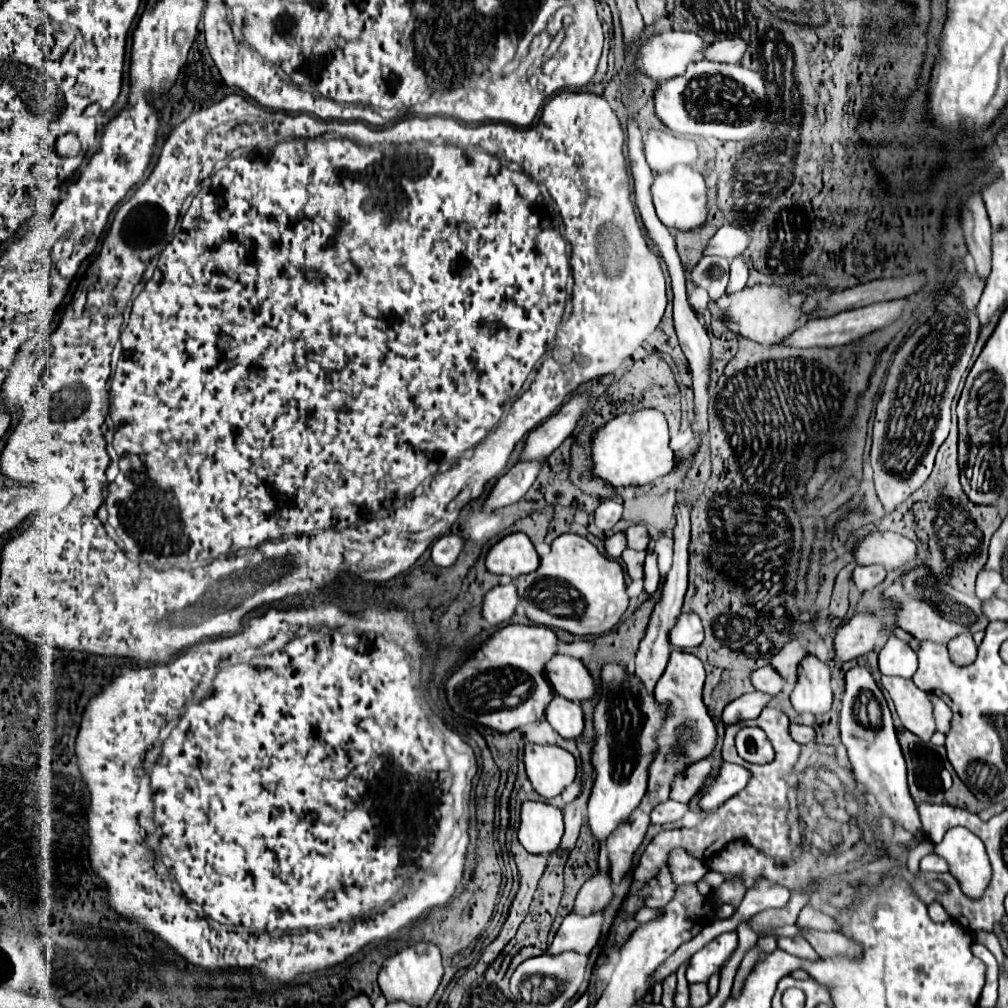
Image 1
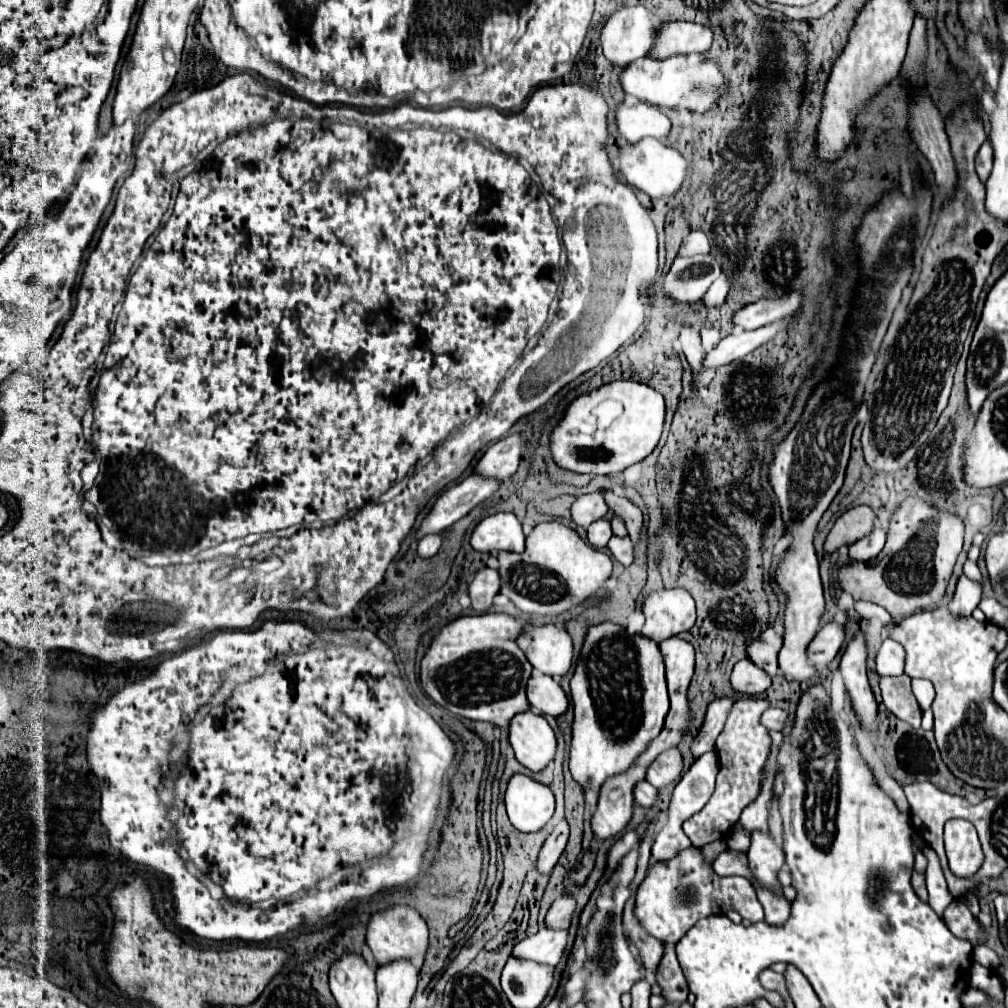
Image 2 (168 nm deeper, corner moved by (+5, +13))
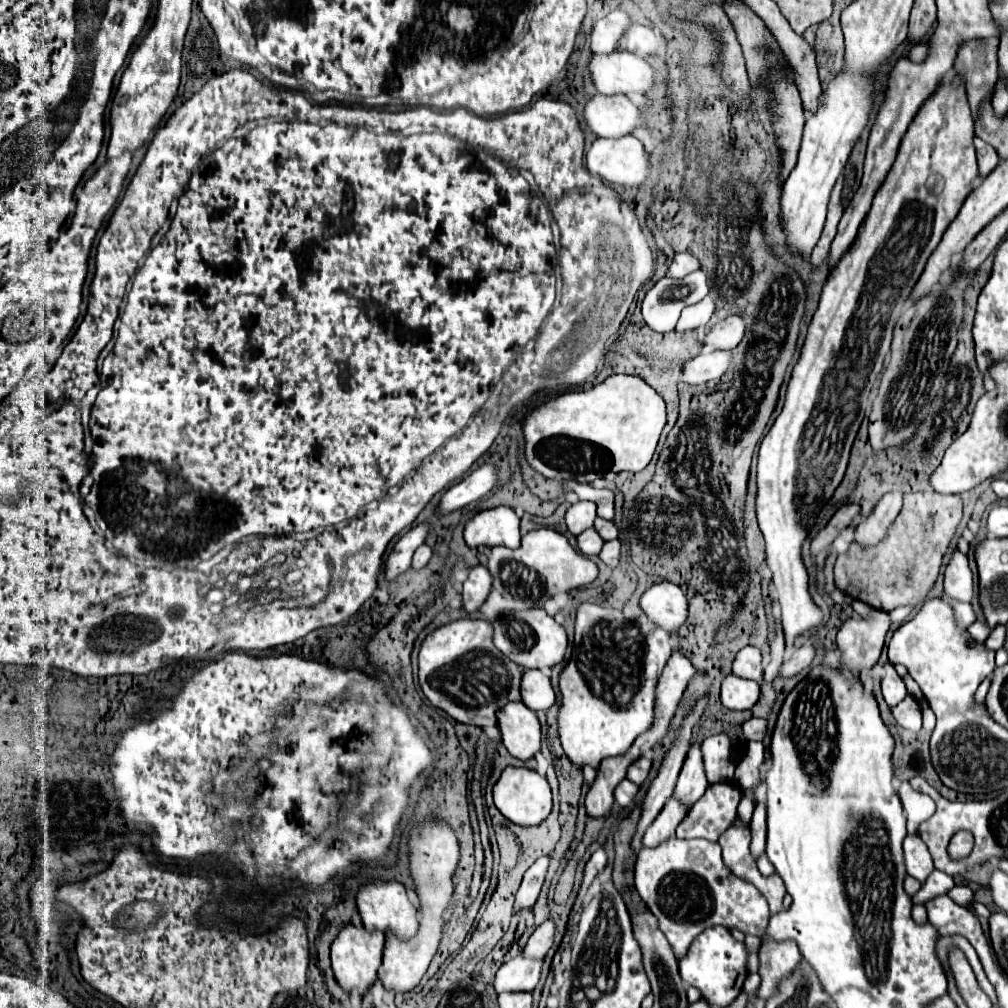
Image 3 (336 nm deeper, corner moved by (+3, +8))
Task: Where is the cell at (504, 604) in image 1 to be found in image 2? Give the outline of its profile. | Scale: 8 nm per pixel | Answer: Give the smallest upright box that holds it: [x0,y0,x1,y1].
[468,568,500,614]

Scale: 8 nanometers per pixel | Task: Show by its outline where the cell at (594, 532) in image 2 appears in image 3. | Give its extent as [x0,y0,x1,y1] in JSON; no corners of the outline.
[578,527,604,557]

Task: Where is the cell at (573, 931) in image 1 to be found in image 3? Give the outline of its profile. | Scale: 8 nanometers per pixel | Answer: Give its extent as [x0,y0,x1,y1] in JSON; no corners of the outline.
[494,953,544,993]

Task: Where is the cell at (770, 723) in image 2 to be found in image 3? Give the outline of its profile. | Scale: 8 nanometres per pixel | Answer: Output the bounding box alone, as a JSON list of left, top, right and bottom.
[742,717,768,741]

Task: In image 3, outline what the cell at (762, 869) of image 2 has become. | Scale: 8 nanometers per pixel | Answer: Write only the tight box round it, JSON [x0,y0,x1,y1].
[750,803,766,859]

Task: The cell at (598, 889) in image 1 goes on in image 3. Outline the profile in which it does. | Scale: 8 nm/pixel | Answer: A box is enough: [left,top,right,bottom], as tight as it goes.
[524,919,556,957]

